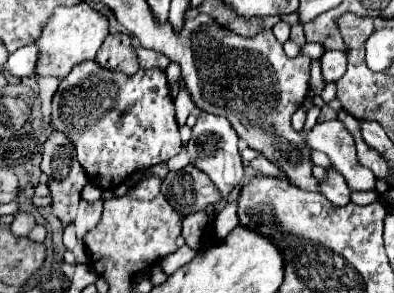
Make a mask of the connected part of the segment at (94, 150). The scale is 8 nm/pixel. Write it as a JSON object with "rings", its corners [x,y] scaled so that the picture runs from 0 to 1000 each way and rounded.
{"rings":[[[241,205],[206,212],[206,225],[190,225],[180,253],[155,280],[150,307],[135,328],[129,423],[140,444],[165,451],[175,464],[226,614],[261,648],[297,642],[348,580],[393,567],[404,553],[424,553],[429,539],[459,519],[459,464],[454,423],[444,410],[439,334],[429,328],[419,246],[398,232],[353,239],[343,259],[322,266],[317,253],[256,232]]]}

